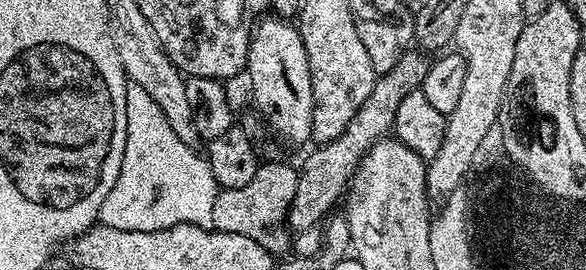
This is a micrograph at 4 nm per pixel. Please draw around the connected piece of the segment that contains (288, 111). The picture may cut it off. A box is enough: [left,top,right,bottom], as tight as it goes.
[246,19,312,144]

